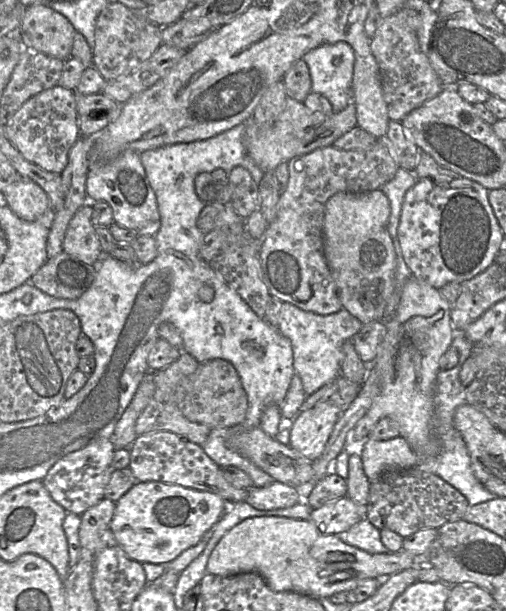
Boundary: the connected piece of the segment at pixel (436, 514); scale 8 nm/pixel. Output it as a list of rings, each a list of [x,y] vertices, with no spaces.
[[[416,466],[406,470],[387,470],[370,482],[365,518],[379,530],[388,529],[406,538],[423,529],[438,529],[444,524],[463,520],[469,506],[456,488]]]

